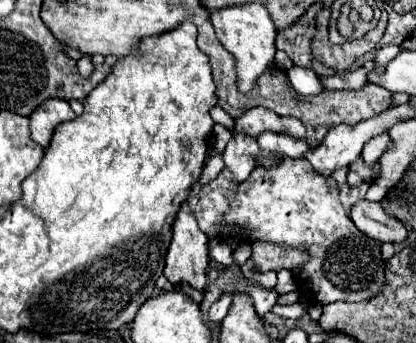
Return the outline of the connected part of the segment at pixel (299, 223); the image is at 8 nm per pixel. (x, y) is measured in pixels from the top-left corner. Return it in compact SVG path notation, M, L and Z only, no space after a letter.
M283 158L273 168L255 168L245 184L231 184L229 170L223 170L211 184L201 188L201 198L195 208L195 218L199 222L199 228L209 238L217 236L215 224L229 222L245 228L245 238L249 242L265 240L265 242L287 244L291 248L307 250L311 258L303 266L293 268L293 274L299 280L299 284L303 284L303 288L319 304L331 304L337 300L363 302L363 300L371 300L373 296L379 296L379 292L383 292L385 288L387 262L381 258L381 244L365 236L361 230L357 230L357 226L353 224L353 220L349 218L349 214L343 210L339 202L337 182L331 176L325 178L313 172L311 164L305 162L303 158Z

